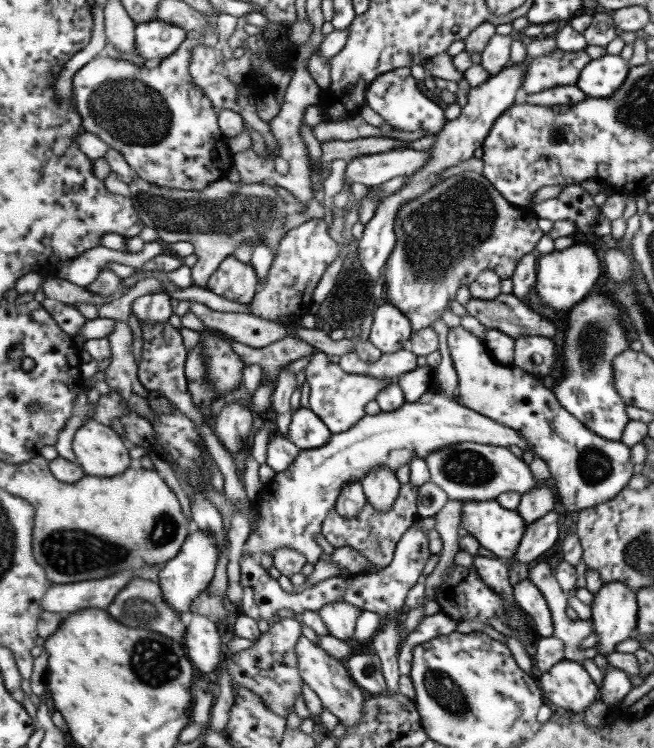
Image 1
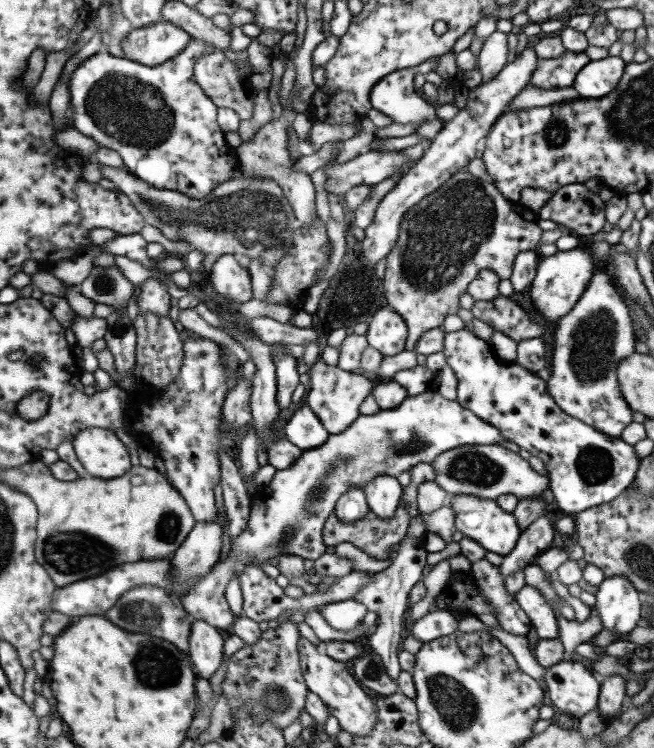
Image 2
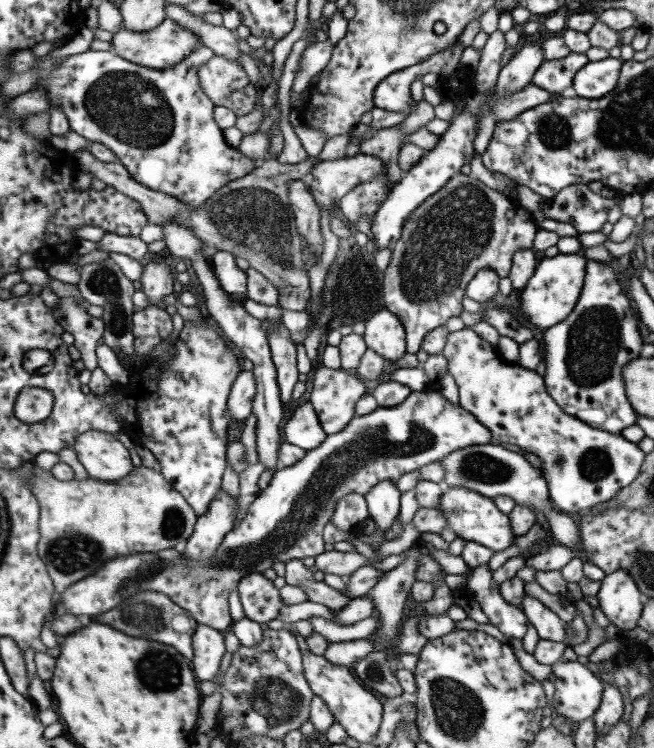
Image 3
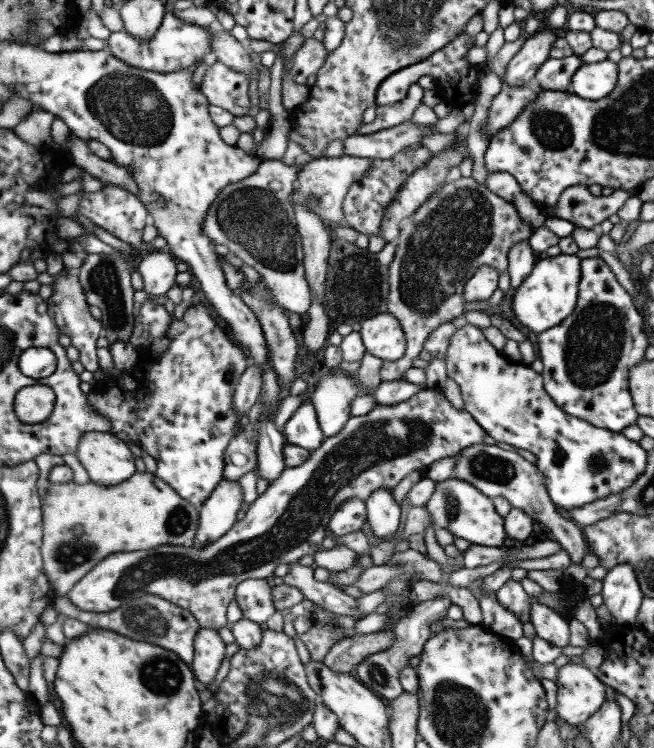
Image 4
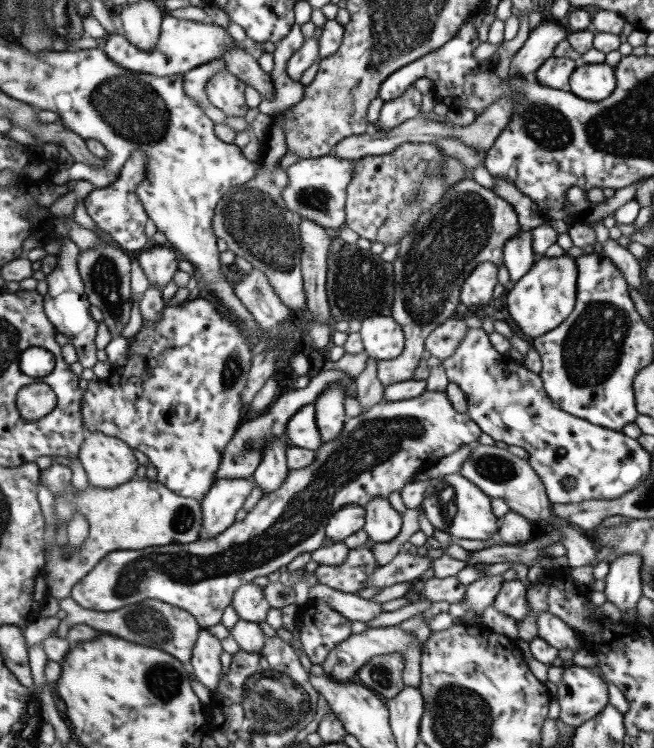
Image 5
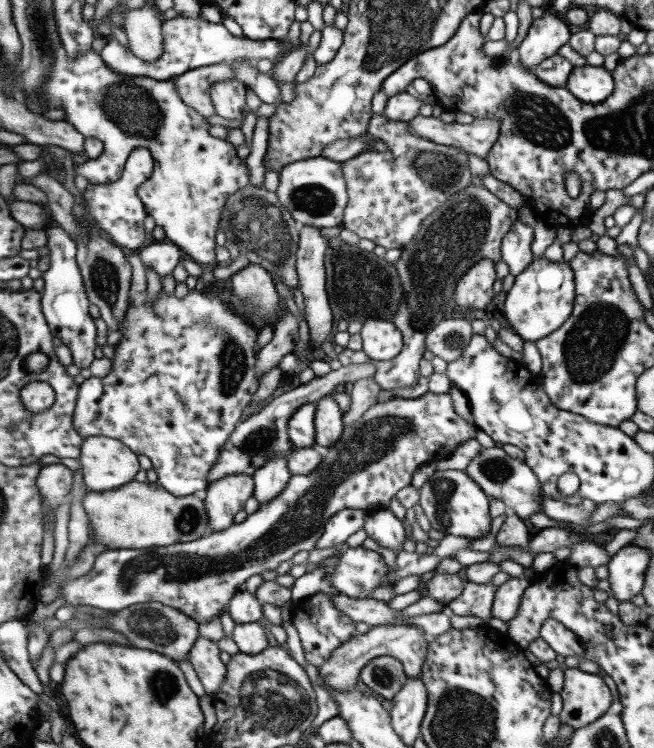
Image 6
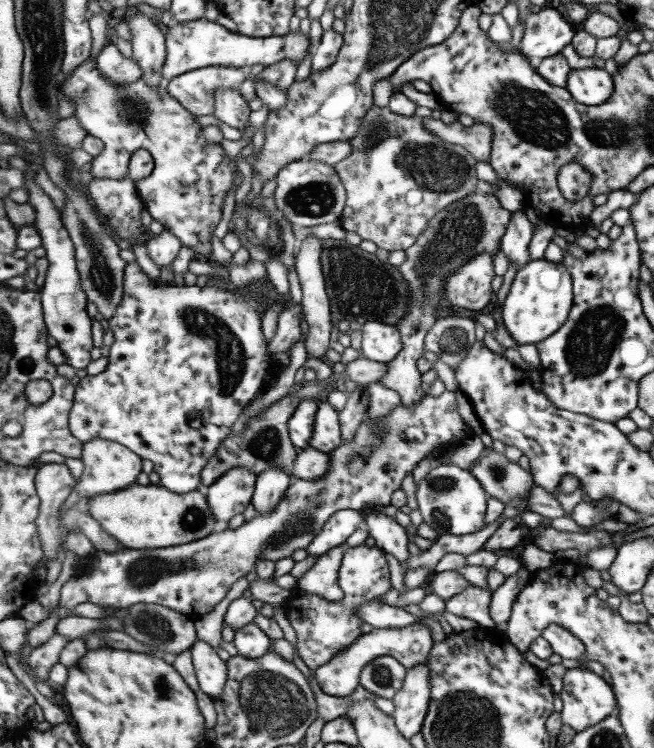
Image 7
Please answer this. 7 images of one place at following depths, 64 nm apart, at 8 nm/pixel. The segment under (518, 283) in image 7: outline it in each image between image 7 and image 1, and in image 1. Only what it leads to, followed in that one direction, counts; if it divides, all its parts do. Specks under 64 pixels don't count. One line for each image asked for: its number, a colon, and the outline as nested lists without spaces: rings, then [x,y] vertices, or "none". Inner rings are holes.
1: [[[573,244],[565,250],[553,250],[551,254],[545,254],[537,260],[537,280],[533,290],[537,292],[539,300],[553,312],[569,312],[591,292],[597,280],[603,278],[605,274],[601,274],[595,250],[589,244]]]
2: [[[573,248],[573,250],[565,250],[565,252],[557,252],[553,256],[545,256],[537,268],[535,268],[535,278],[529,286],[529,294],[531,294],[531,306],[541,314],[541,318],[545,322],[557,322],[563,316],[567,316],[567,312],[573,310],[575,302],[583,296],[593,270],[597,266],[597,260],[589,254],[589,248]]]
3: [[[583,252],[557,254],[553,258],[543,258],[535,266],[533,276],[527,280],[525,288],[519,294],[519,314],[539,330],[549,330],[555,324],[559,324],[561,320],[565,320],[573,312],[573,308],[581,296],[585,264],[587,264],[587,260],[583,258]]]
4: [[[559,254],[555,258],[545,258],[535,262],[531,274],[521,282],[519,288],[515,288],[511,310],[513,316],[521,326],[525,326],[529,332],[541,334],[551,328],[555,328],[559,322],[563,322],[569,314],[573,314],[579,298],[579,270],[581,260],[573,254]]]
5: [[[567,254],[559,258],[541,258],[533,262],[533,266],[523,274],[513,288],[505,296],[507,312],[511,320],[517,324],[517,328],[531,338],[543,336],[551,330],[555,330],[559,324],[563,324],[569,314],[575,308],[577,300],[577,268],[575,268],[575,258],[569,258]]]
6: [[[543,256],[539,260],[533,260],[513,280],[515,282],[511,290],[505,294],[503,318],[509,322],[509,330],[513,330],[521,340],[537,342],[549,336],[551,332],[559,330],[573,312],[575,278],[567,262],[549,262]]]

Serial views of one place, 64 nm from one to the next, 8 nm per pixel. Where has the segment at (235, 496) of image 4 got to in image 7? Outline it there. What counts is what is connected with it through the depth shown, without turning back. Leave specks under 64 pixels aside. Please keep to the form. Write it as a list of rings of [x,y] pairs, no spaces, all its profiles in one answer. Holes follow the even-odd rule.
[[[233,468],[223,474],[209,490],[205,490],[213,516],[225,524],[229,524],[237,514],[243,516],[247,506],[255,500],[257,484],[259,474],[249,468]]]

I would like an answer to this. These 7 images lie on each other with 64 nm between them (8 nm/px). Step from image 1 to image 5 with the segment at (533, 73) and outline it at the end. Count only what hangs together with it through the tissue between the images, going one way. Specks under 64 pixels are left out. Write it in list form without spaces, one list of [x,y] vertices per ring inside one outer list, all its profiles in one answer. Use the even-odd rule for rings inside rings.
[[[547,58],[537,70],[535,70],[535,80],[541,86],[555,88],[569,92],[569,76],[577,68],[577,62],[571,62],[569,58]]]

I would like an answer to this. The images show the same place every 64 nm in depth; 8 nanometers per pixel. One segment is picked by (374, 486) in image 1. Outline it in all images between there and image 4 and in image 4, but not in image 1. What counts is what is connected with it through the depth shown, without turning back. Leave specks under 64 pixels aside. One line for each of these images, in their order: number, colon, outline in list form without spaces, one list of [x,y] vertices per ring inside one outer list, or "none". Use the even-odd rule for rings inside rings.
2: [[[387,474],[377,476],[371,484],[367,484],[363,488],[367,508],[379,520],[389,520],[395,514],[397,504],[401,500],[401,492],[403,492],[403,488],[401,488],[399,480],[393,476],[387,476]]]
3: [[[383,480],[365,494],[367,514],[375,528],[383,534],[399,518],[399,490],[393,480]]]
4: [[[379,488],[365,500],[367,524],[375,538],[393,536],[399,528],[401,508],[395,506],[391,492],[393,490],[389,490],[389,488]]]

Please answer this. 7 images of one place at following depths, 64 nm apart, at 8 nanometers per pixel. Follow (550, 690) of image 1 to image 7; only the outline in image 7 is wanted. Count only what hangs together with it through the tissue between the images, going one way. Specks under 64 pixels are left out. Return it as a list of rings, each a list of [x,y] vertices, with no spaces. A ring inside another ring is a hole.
[[[581,666],[569,668],[563,674],[561,682],[563,682],[563,688],[561,688],[559,696],[563,700],[563,710],[559,714],[561,714],[563,724],[567,724],[575,732],[583,732],[595,724],[599,724],[601,720],[609,718],[613,708],[617,708],[617,698],[613,694],[609,682],[603,680],[603,676],[599,674],[599,670],[583,670]]]

